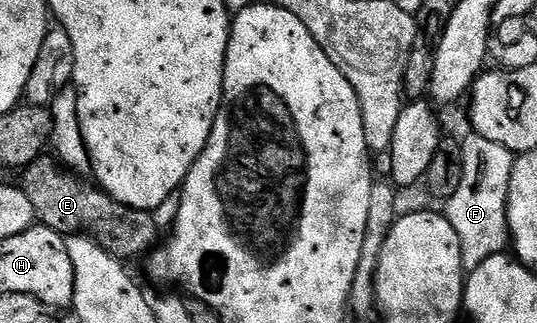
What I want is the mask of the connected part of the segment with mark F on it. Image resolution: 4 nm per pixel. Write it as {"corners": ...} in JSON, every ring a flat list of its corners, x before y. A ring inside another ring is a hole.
{"corners":[[470,134,467,140,461,141,461,145,464,174,456,194,452,194,450,199,445,201,444,215,448,218,448,222,452,222,452,230,456,230,460,240,462,267,467,273,472,273,476,270,476,266,480,266,488,258,501,256,507,251,510,226,506,219,506,206,510,198,510,179,516,156,504,146,496,146,496,142,488,142,488,138,477,134]]}

